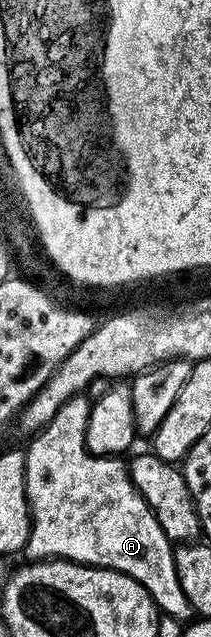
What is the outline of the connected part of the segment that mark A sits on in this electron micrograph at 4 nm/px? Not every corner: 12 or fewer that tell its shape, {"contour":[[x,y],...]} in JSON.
{"contour":[[74,396],[26,454],[31,561],[131,576],[189,621],[172,541]]}

